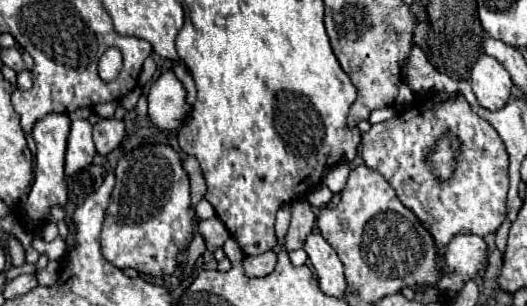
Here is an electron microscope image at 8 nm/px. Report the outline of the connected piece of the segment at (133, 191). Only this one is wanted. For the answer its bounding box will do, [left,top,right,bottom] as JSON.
[102,144,196,276]

